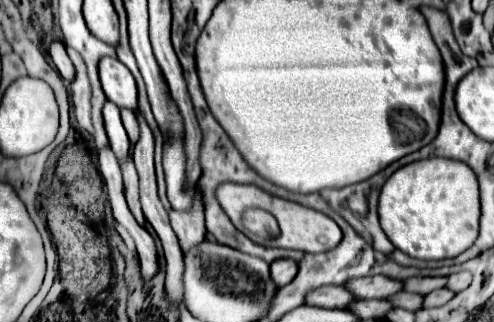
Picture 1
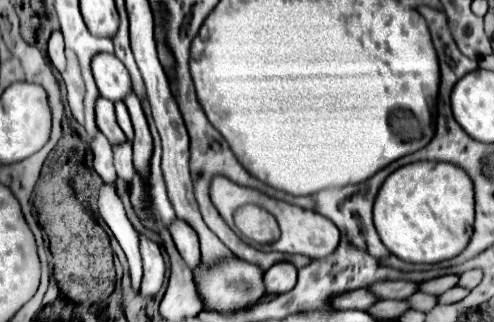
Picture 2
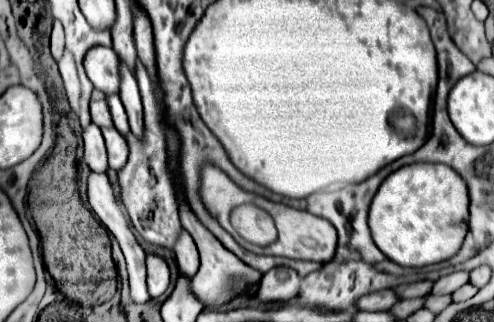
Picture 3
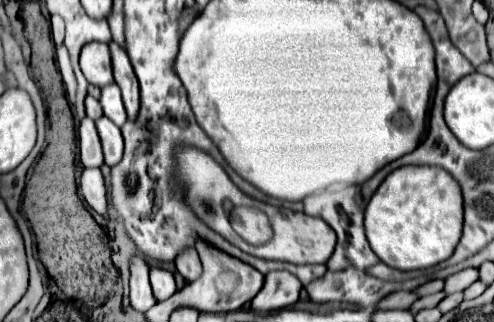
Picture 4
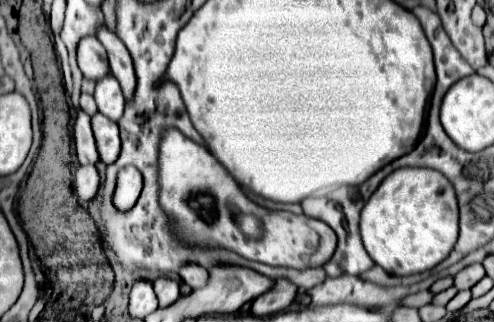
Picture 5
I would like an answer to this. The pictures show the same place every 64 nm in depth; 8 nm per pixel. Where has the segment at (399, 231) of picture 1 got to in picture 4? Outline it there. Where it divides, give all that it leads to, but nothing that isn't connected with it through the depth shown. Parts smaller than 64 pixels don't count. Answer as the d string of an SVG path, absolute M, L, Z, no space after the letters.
M402 166L386 176L364 212L366 240L378 260L390 268L408 272L436 266L448 260L462 236L462 194L456 180L438 166Z

